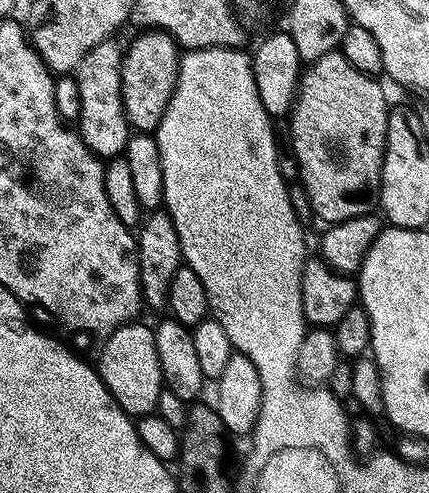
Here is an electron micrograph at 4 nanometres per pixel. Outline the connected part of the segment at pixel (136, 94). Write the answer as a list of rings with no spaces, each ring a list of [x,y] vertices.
[[[145,29],[124,48],[121,57],[121,101],[129,126],[137,133],[153,133],[175,93],[182,48],[168,31]]]

